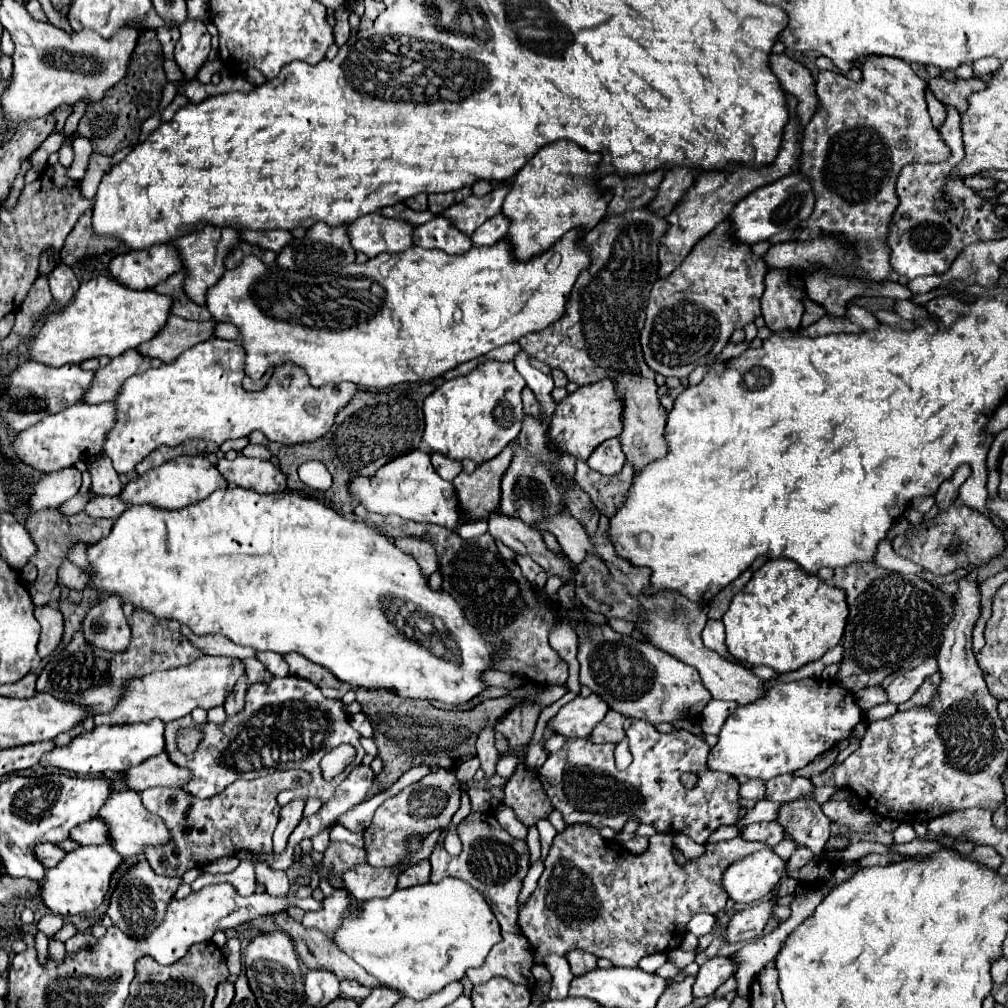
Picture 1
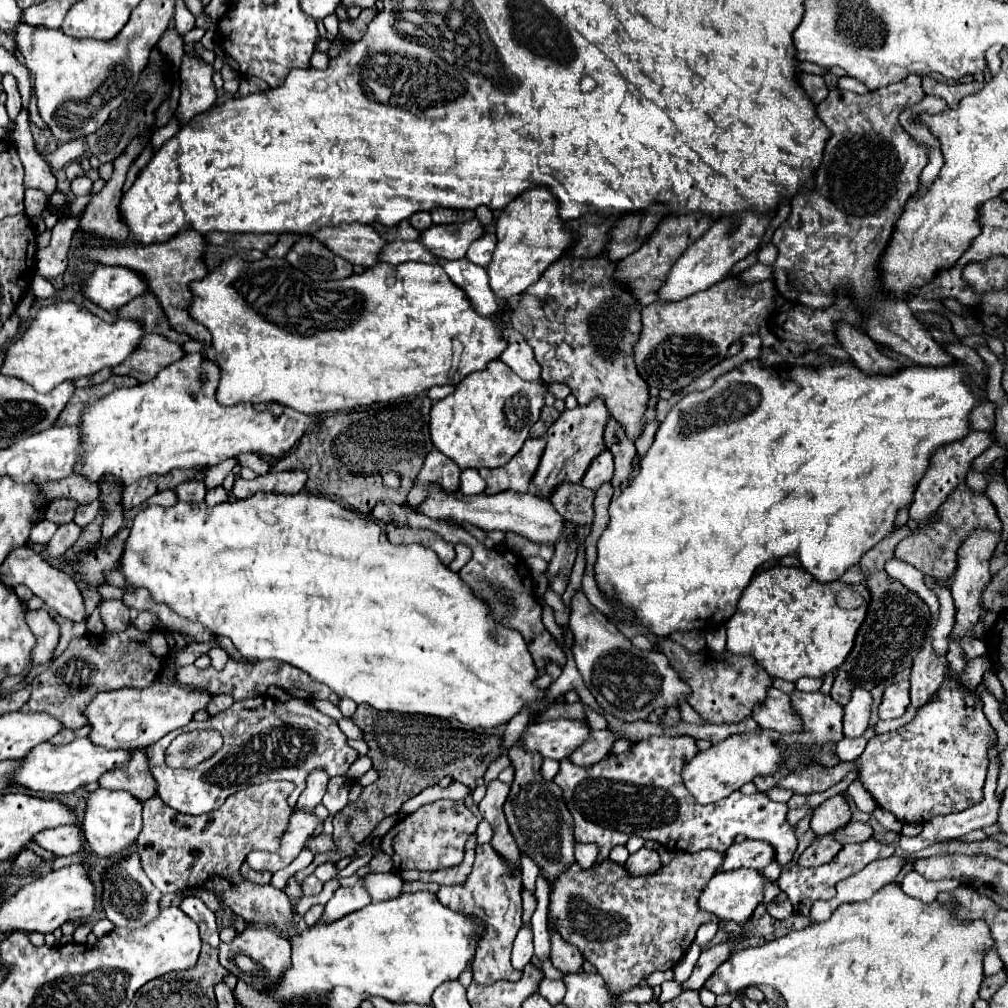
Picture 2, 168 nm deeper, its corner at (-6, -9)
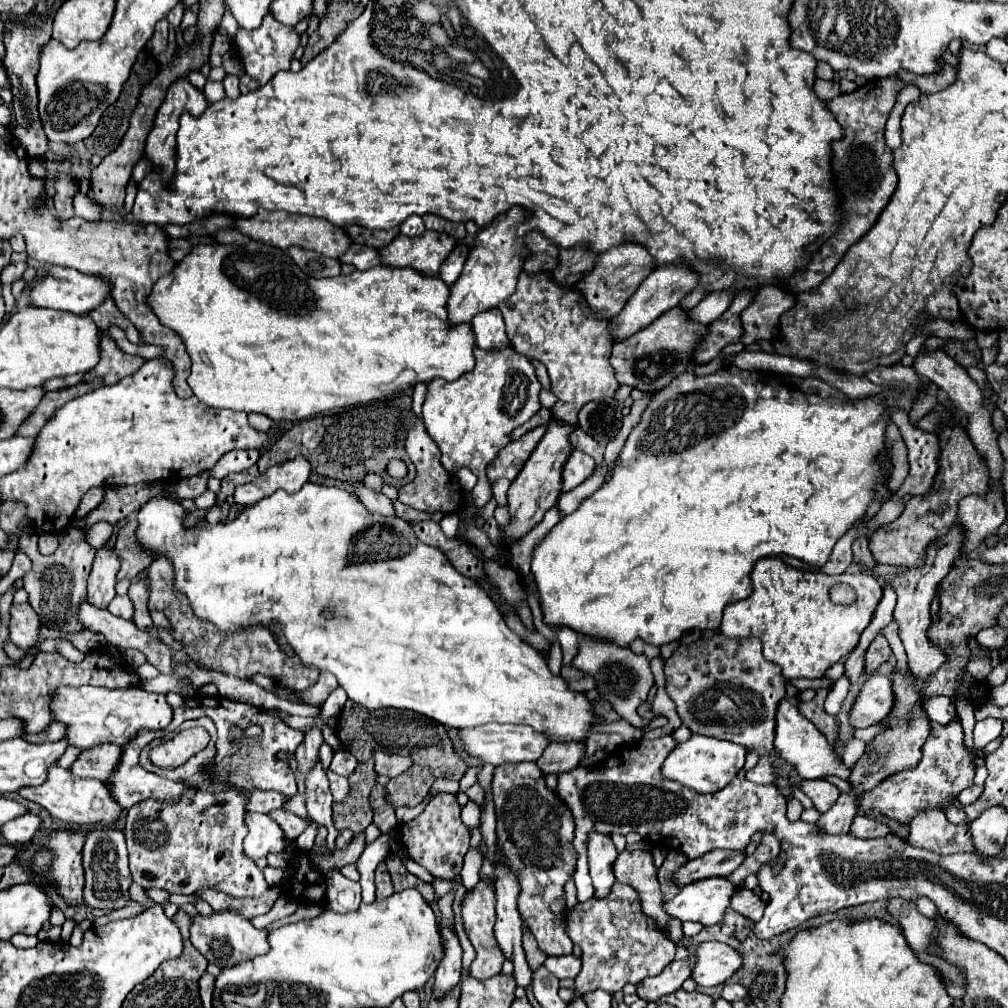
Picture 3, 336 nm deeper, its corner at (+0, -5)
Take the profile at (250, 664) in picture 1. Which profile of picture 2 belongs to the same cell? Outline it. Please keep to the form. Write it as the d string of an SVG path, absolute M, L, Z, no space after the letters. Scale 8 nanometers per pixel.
M220 647L211 648L207 652L207 655L211 659L211 665L218 671L222 670L223 667L225 667L229 659L227 652Z

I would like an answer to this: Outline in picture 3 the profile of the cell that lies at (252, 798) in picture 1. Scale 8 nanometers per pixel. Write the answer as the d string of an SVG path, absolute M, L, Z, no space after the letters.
M189 789L175 805L155 799L135 803L125 825L133 881L145 889L159 887L169 893L219 889L231 897L261 897L269 885L257 865L243 857L245 815L247 797L235 789L221 793Z

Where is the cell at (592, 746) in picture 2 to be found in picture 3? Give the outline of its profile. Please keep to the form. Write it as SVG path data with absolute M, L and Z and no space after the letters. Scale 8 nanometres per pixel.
M567 741L567 743L551 743L543 757L537 761L543 773L563 773L575 769L585 757L587 745L583 741Z

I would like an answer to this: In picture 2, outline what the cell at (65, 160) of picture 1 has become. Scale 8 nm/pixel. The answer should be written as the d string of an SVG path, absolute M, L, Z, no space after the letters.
M77 177L73 183L71 183L71 191L73 195L89 195L91 193L91 187L93 187L93 181L89 177Z

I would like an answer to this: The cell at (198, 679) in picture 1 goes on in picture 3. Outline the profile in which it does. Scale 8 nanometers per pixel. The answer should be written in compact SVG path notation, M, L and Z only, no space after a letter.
M59 687L53 693L51 711L55 721L67 725L67 739L80 750L91 749L95 745L113 743L127 745L133 741L141 729L157 731L165 729L173 721L173 707L167 703L163 693L149 693L141 687L107 689L107 687Z

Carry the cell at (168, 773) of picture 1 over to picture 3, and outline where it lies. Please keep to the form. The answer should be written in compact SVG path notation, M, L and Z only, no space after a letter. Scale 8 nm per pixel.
M99 745L87 751L81 751L79 759L73 763L71 773L77 777L91 777L99 781L111 781L115 765L119 765L121 747L119 745Z

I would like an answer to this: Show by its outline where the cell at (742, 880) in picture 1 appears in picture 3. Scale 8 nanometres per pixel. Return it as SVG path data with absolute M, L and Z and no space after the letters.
M709 877L685 885L679 895L665 903L667 915L679 921L701 921L703 925L715 925L723 919L723 913L731 905L731 897L739 891L725 877Z

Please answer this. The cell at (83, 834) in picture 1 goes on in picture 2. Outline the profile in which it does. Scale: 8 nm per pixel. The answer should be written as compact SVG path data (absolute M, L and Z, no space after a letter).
M71 823L53 829L43 829L37 835L33 835L33 841L55 855L75 855L85 849L81 831Z

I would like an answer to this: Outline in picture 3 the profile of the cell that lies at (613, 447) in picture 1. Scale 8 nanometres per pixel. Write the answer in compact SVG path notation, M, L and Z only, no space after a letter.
M575 449L571 451L571 459L563 467L563 491L571 491L589 479L595 471L595 461L587 457L587 453Z

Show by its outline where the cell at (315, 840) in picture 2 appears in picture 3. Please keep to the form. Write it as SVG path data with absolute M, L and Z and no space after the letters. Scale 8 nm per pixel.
M283 809L271 811L269 815L281 825L281 829L283 829L283 833L285 833L285 837L287 837L289 841L297 841L297 837L299 837L299 835L305 831L305 827L307 827L305 819L293 815L293 813L287 813L287 811L283 811Z

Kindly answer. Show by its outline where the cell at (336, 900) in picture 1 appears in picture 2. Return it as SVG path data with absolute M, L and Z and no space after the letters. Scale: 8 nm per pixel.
M369 865L357 869L355 875L361 881L357 885L353 885L353 887L339 887L335 891L333 899L325 905L325 913L323 913L321 921L325 921L325 923L337 921L339 917L345 917L347 913L353 913L353 911L363 909L365 905L369 905L371 903L371 897L369 897L367 889L365 889L365 883L363 883L365 875L369 875L369 873L373 873L373 869Z

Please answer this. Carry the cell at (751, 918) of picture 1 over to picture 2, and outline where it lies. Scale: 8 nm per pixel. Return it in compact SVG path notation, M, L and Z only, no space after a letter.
M723 943L723 945L705 949L697 959L691 977L685 983L681 983L681 989L683 991L685 989L701 989L705 985L705 981L711 977L711 973L717 969L717 965L721 965L725 959L729 959L731 947L733 947L733 943Z

